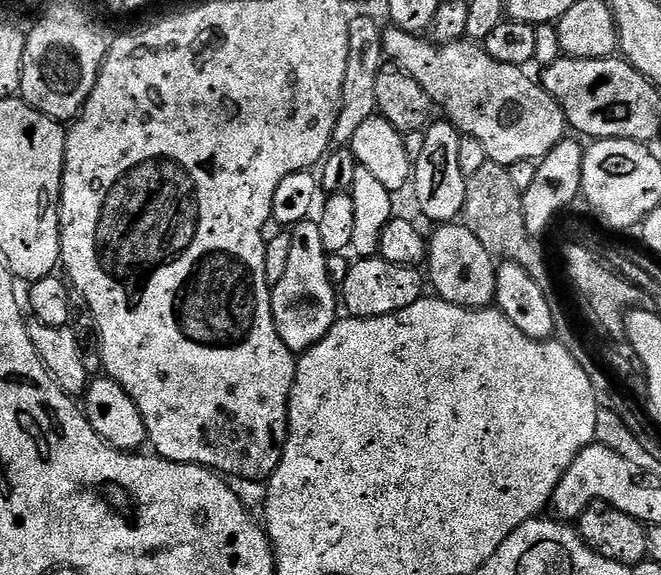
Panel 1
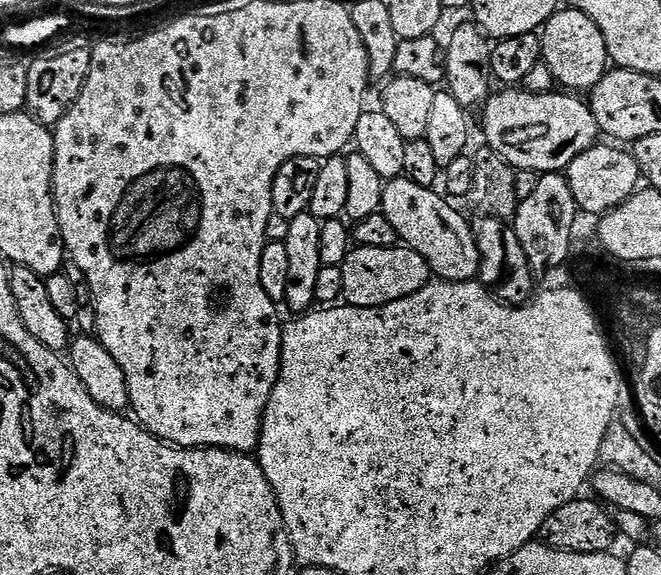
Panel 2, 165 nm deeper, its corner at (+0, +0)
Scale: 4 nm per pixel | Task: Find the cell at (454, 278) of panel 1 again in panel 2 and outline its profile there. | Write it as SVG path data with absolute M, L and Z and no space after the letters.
M403 175L385 183L380 211L390 218L401 241L426 258L433 277L454 282L476 280L480 275L480 255L472 225L469 217L464 217L454 205L447 202L452 203L436 188L423 188Z

